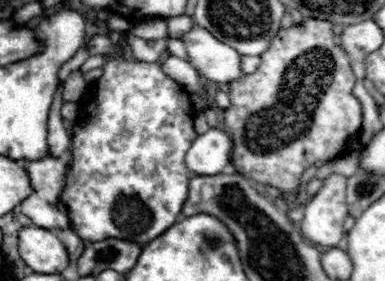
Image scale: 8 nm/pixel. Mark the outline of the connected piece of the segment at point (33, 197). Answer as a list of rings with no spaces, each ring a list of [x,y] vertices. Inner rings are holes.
[[[48,155],[48,157],[36,159],[36,161],[22,161],[22,167],[28,173],[30,187],[32,187],[32,193],[20,203],[22,213],[26,217],[30,217],[32,223],[38,225],[38,227],[44,227],[44,229],[70,229],[68,209],[64,207],[64,203],[60,203],[60,191],[64,189],[64,175],[66,175],[68,163]]]

